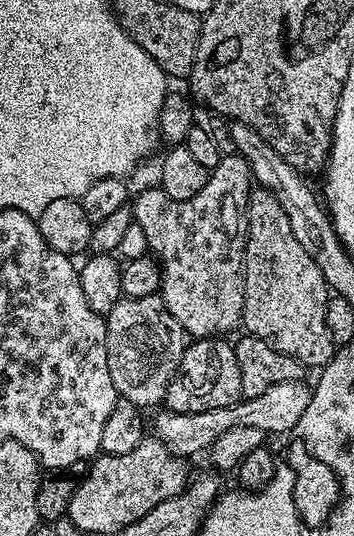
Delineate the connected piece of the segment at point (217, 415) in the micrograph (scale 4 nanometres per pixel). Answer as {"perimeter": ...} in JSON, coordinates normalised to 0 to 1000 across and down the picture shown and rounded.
{"perimeter":[[[862,711],[768,716],[768,724],[734,731],[734,739],[684,743],[644,761],[588,761],[588,769],[486,769],[460,763],[458,772],[435,780],[432,815],[460,825],[480,841],[506,851],[540,851],[590,841],[593,832],[630,806],[653,799],[734,799],[757,813],[774,810],[816,812],[819,800],[839,791],[847,776],[859,776],[859,761],[870,761],[881,728]]]}

